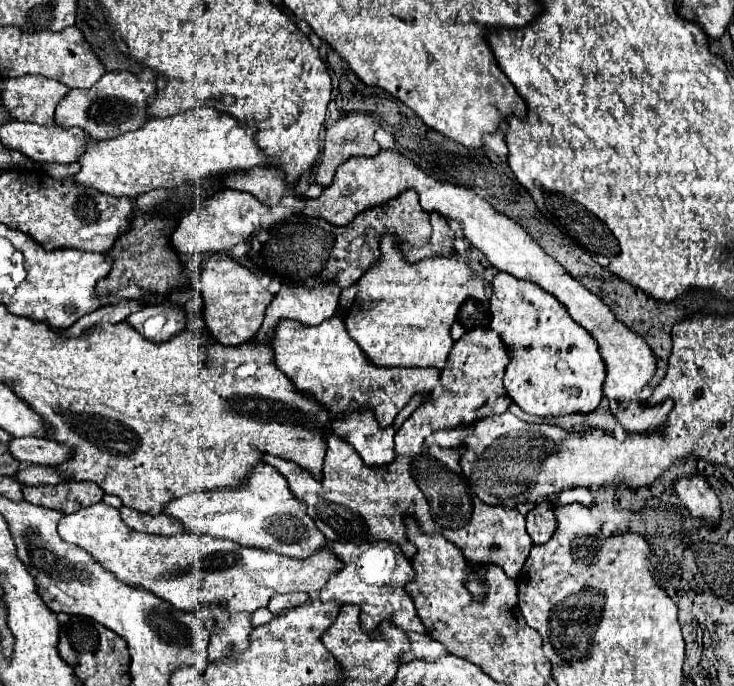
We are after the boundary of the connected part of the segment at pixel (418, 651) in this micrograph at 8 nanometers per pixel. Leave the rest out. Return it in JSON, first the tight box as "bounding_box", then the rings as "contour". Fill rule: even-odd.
{"bounding_box":[402,632,450,662],"contour":[[[408,632],[407,635],[410,638],[410,642],[412,642],[412,650],[406,656],[402,656],[402,662],[410,662],[410,660],[436,660],[436,658],[440,658],[440,654],[442,656],[450,654],[444,644],[440,644],[438,646],[440,650],[438,650],[436,644],[434,644],[436,640],[430,634]]]}

